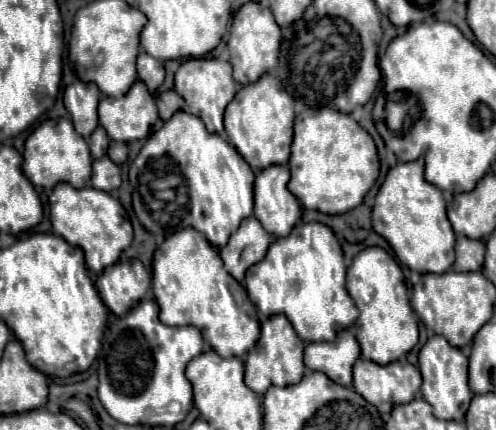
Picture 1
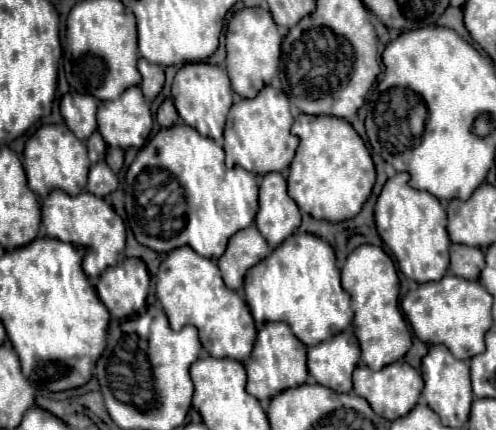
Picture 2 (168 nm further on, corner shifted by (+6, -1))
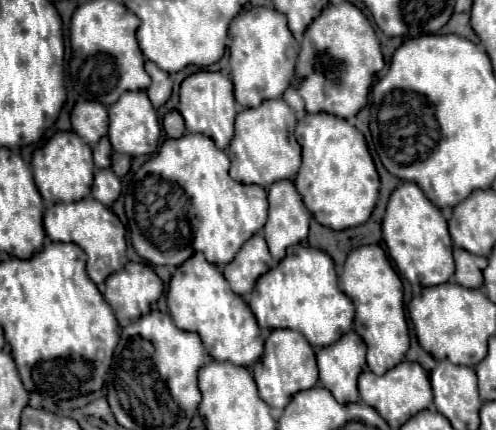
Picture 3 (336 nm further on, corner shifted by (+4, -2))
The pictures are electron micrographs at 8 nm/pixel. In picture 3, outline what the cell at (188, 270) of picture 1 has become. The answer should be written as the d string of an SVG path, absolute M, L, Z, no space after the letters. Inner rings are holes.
M195 253L183 267L177 267L167 291L167 307L175 325L183 331L197 333L215 361L229 361L233 365L251 367L263 355L263 337L255 315L247 303L237 297L223 279L219 267L207 263L207 259Z

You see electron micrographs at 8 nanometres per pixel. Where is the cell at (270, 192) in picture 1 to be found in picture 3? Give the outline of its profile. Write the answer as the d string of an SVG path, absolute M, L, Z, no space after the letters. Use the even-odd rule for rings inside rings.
M279 181L267 187L269 193L269 219L263 227L271 255L279 261L285 257L287 247L307 239L311 213L307 211L301 193L293 181Z

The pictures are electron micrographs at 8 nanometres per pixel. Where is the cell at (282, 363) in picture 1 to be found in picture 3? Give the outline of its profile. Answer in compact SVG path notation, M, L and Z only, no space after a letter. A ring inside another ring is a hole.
M275 329L265 341L265 355L253 365L253 377L259 387L259 397L269 407L283 409L295 393L311 389L319 383L313 347L307 339L303 339L303 335L299 335L299 331Z

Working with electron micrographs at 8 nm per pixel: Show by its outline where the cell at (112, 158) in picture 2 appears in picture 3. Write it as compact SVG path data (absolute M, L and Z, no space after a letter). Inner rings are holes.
M113 153L111 161L113 161L111 169L113 169L113 171L115 171L115 175L119 175L119 177L123 177L123 175L129 171L129 167L131 167L131 157L129 157L129 155Z

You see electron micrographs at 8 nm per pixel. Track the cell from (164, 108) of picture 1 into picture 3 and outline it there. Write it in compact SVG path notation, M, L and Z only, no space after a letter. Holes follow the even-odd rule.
M169 111L163 119L163 129L167 133L167 137L171 139L179 139L185 135L185 123L183 123L183 117L177 113L177 111Z

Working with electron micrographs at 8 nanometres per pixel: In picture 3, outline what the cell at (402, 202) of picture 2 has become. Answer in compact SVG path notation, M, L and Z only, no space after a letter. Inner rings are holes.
M405 181L393 191L383 217L383 239L395 267L411 285L435 287L451 279L455 267L447 221L441 211L423 195L423 191L419 191L419 185Z

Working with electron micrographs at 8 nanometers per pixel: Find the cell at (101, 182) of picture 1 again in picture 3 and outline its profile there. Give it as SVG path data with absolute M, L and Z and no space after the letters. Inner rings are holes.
M97 169L95 173L95 183L91 187L91 195L103 203L105 207L111 207L115 199L121 193L121 181L111 169Z

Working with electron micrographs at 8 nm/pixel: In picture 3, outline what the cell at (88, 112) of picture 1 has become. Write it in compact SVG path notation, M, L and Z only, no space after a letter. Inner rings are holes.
M79 101L71 111L71 125L73 125L73 131L83 141L87 141L89 145L95 145L107 133L107 127L109 127L107 109L101 103Z

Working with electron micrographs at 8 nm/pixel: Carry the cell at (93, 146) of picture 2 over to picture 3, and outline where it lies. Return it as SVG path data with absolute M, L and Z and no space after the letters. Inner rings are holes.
M103 137L95 147L93 147L93 161L95 161L95 167L109 167L111 165L111 143L107 137Z

